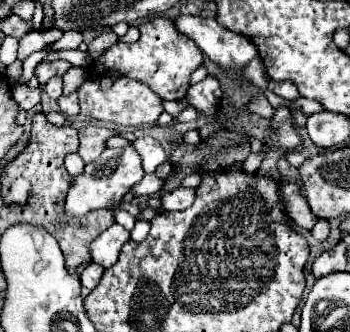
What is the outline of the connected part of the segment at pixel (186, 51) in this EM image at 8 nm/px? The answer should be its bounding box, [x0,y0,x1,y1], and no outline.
[87,17,203,99]

